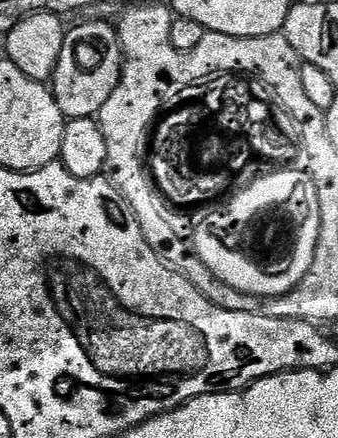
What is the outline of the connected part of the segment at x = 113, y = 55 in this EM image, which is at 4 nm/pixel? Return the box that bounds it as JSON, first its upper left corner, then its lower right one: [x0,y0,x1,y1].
[53,22,123,119]

